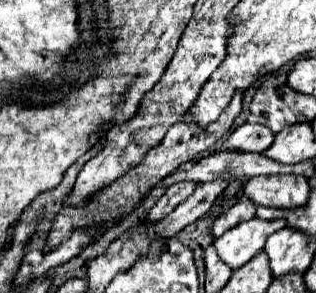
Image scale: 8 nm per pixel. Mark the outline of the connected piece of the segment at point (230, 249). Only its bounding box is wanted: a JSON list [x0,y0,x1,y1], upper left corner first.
[214,218,286,268]

